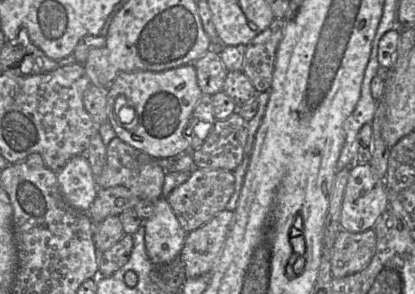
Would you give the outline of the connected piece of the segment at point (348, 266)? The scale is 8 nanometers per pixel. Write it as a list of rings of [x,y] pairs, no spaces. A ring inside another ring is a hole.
[[[370,228],[363,232],[341,229],[335,239],[331,273],[334,278],[345,277],[365,269],[376,251],[376,232]]]

